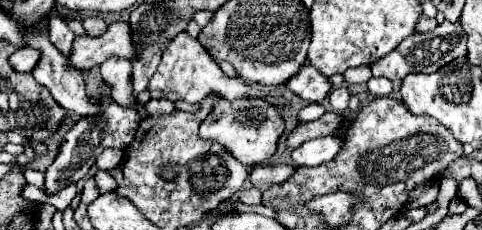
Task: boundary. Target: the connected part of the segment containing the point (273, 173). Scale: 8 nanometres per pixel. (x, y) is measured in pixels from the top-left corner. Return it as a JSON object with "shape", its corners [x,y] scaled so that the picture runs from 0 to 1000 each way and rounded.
{"shape":[[[535,713],[515,748],[515,791],[539,835],[548,835],[568,800],[589,791],[606,748],[610,730],[598,713]]]}

